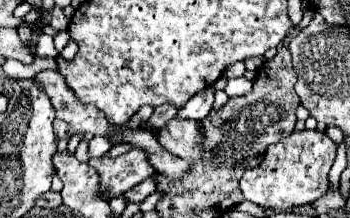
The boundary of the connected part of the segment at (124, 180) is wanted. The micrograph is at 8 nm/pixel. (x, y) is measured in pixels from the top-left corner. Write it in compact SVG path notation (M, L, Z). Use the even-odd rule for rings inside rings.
M131 149L115 159L89 159L89 165L99 173L99 191L109 191L109 197L119 197L153 173L149 153Z

